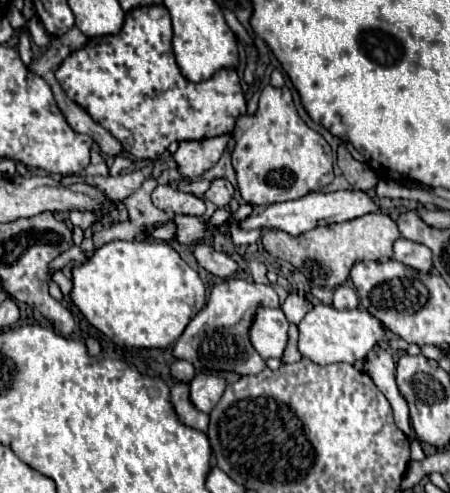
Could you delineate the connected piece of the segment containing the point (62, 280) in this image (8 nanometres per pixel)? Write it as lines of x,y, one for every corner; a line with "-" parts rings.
65,267
65,269
59,269
59,271
55,271
51,279
53,279
53,281
59,285
61,293
67,297
67,295
69,295
69,291
71,291
71,273
69,273
69,269

